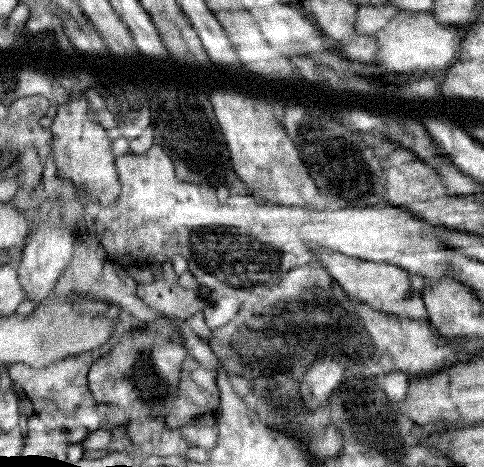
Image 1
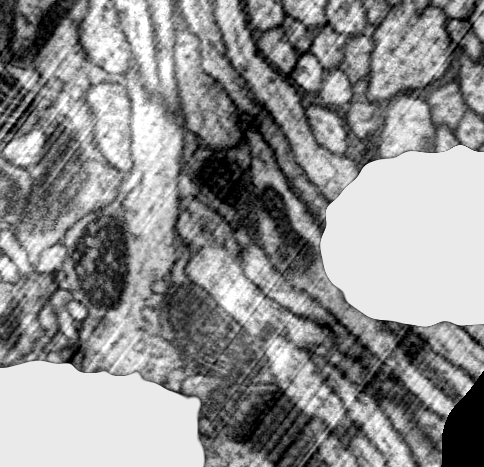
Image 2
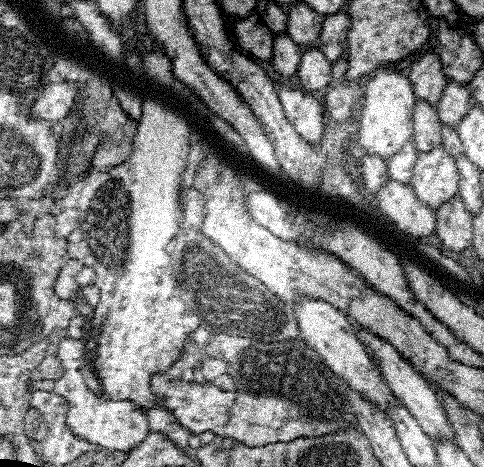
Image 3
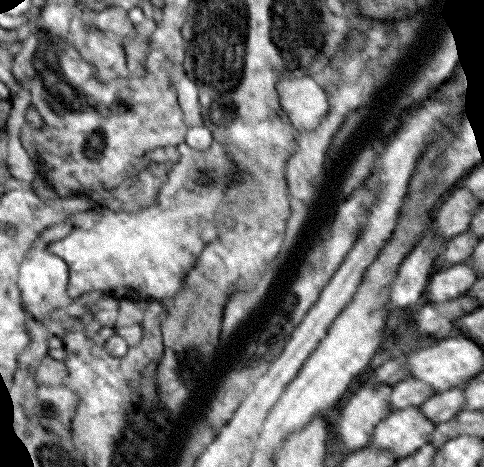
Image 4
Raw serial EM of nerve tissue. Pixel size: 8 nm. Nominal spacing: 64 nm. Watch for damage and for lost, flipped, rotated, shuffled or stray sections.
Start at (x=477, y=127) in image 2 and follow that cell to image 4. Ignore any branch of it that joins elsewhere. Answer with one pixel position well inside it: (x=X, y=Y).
(x=478, y=422)

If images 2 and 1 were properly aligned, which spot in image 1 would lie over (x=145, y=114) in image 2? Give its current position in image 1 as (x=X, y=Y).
(x=388, y=247)

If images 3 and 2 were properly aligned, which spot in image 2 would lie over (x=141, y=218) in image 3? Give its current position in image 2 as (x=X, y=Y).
(x=130, y=254)

